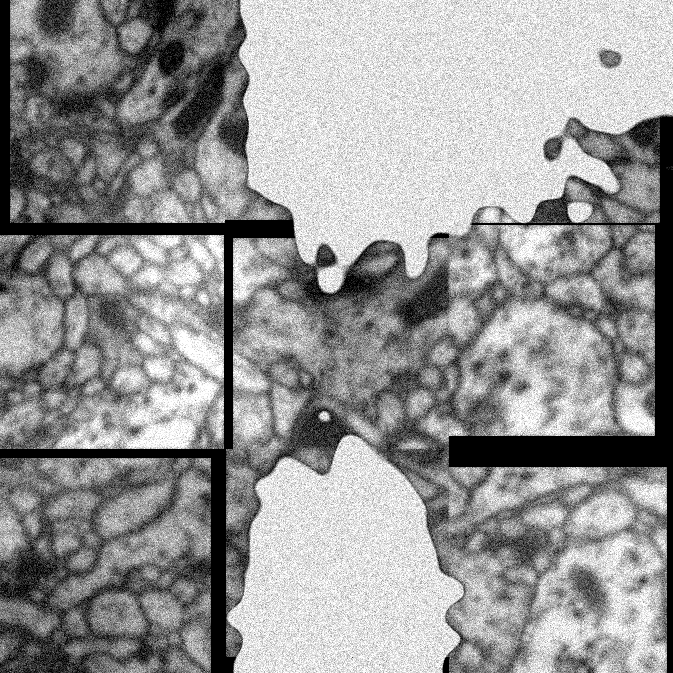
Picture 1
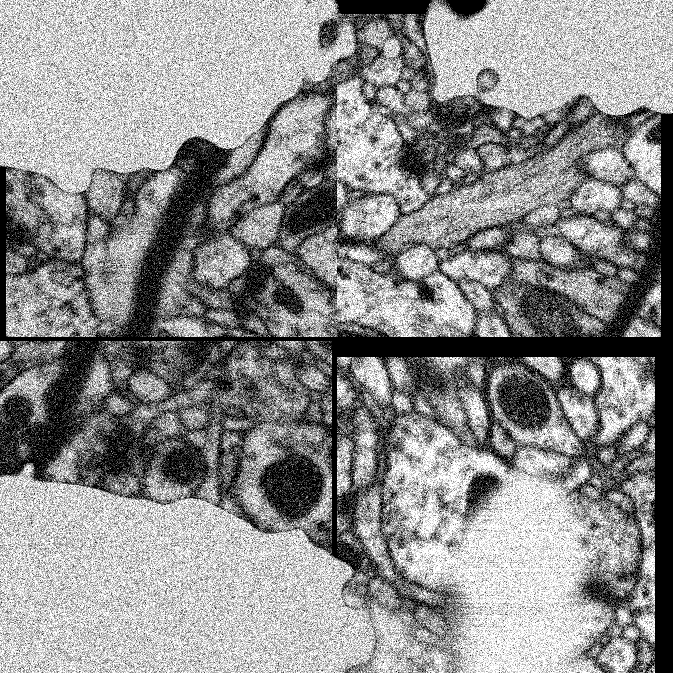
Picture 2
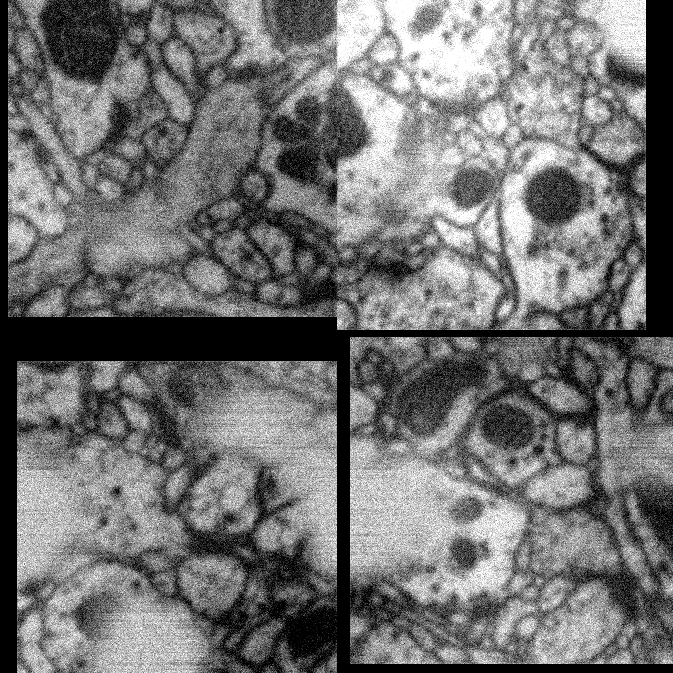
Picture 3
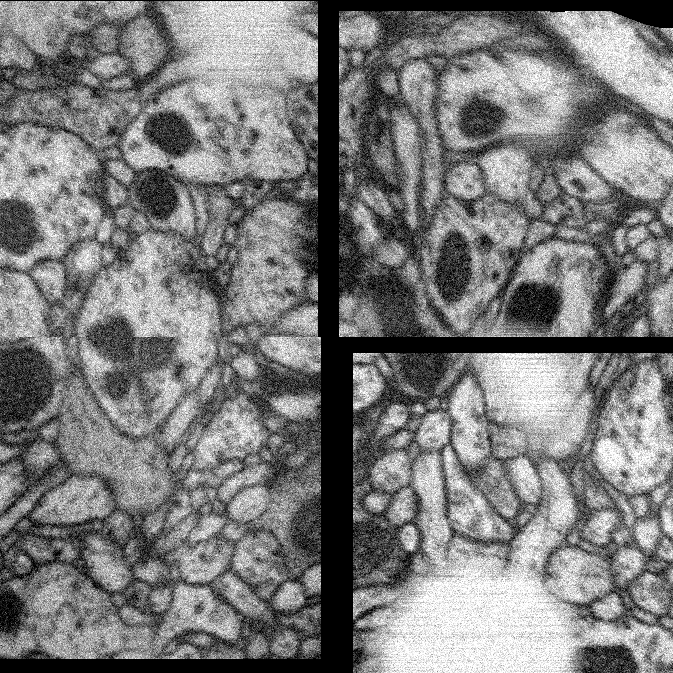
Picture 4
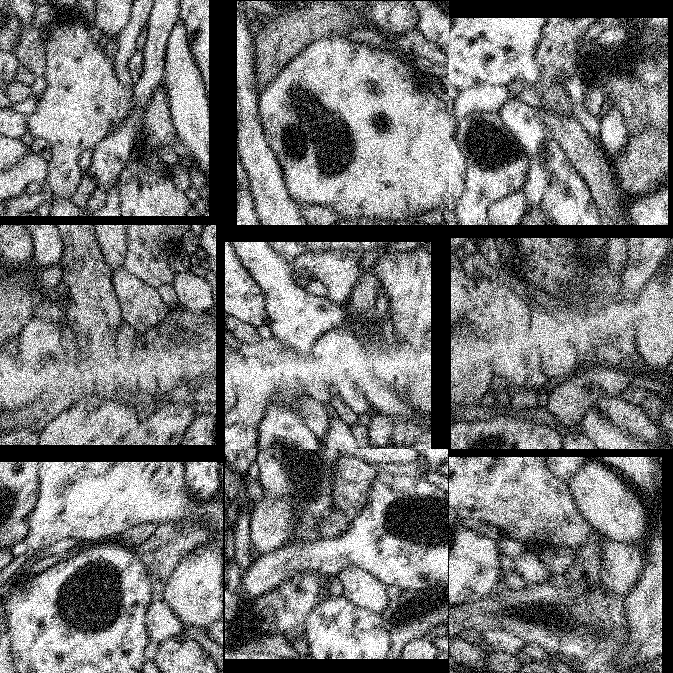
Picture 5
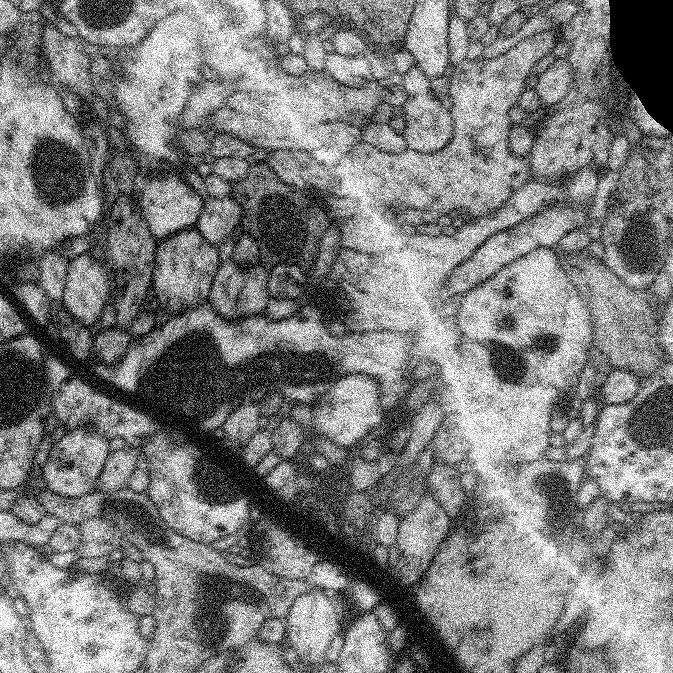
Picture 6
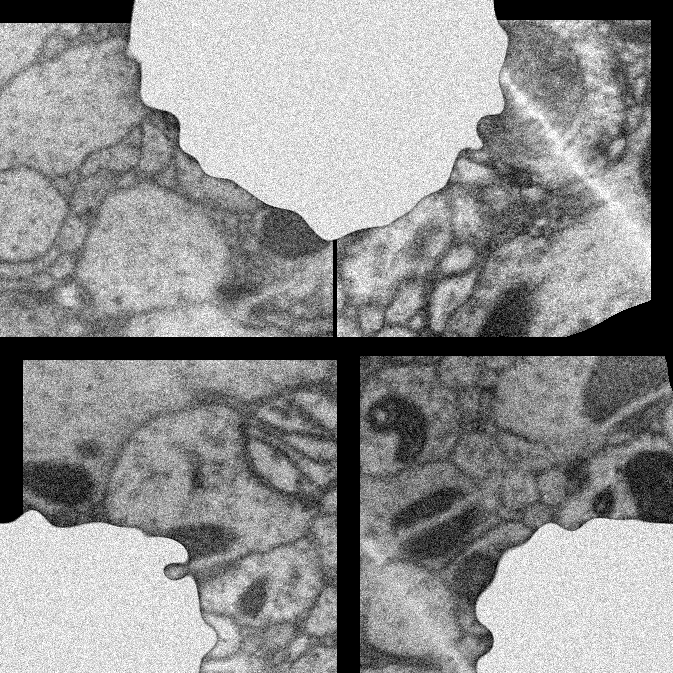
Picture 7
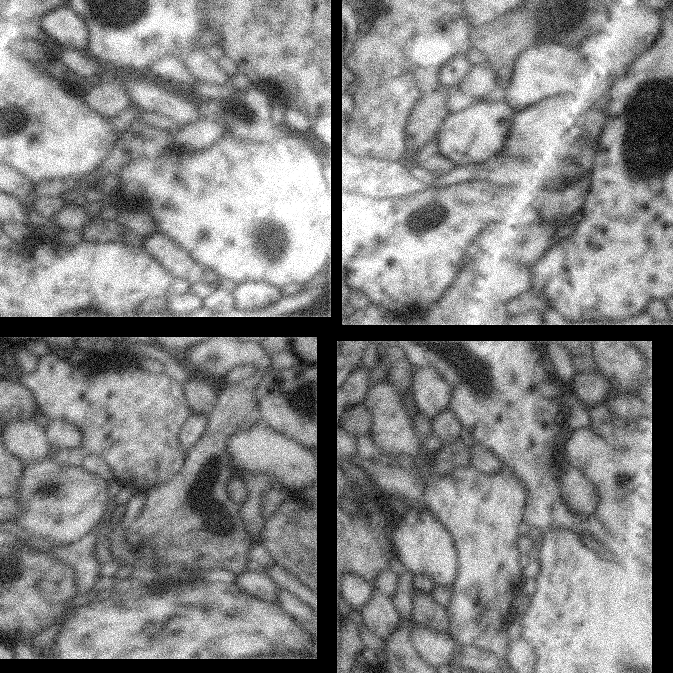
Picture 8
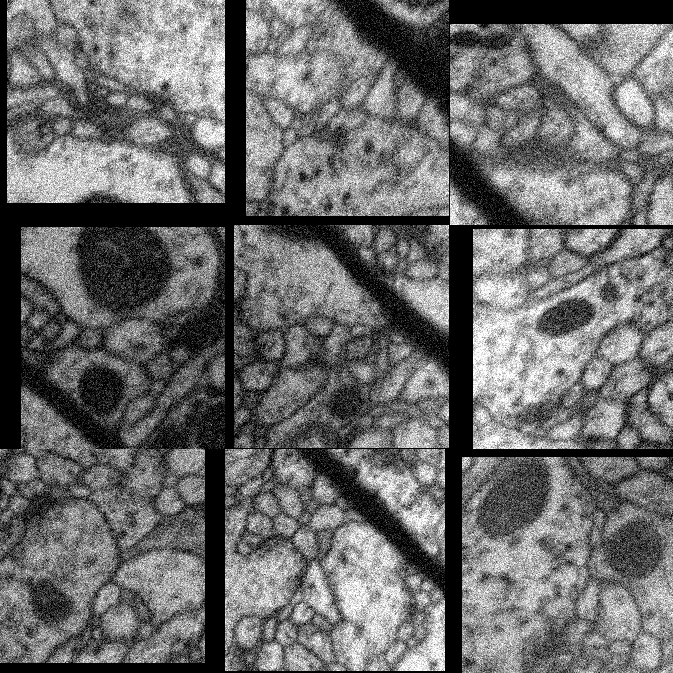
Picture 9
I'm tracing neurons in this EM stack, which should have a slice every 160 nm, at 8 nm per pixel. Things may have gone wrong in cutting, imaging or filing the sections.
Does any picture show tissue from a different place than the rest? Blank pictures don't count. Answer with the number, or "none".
7

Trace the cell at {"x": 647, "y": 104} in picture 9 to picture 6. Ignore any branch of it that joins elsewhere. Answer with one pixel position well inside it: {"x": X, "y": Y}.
{"x": 619, "y": 386}

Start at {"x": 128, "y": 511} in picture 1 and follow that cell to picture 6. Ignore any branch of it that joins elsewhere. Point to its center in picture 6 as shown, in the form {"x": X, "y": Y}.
{"x": 88, "y": 292}

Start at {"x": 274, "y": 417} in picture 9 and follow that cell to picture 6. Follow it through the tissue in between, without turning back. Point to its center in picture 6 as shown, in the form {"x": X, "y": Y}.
{"x": 249, "y": 292}

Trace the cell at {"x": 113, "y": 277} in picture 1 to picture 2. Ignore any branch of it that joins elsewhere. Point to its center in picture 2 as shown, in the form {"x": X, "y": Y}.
{"x": 488, "y": 268}

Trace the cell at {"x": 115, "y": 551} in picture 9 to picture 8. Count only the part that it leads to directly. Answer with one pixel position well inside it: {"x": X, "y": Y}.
{"x": 394, "y": 63}

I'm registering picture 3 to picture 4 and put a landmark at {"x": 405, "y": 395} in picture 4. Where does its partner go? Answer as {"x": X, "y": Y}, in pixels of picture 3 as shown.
{"x": 389, "y": 378}

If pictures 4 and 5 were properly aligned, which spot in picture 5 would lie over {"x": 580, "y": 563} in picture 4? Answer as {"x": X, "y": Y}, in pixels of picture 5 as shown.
{"x": 217, "y": 585}

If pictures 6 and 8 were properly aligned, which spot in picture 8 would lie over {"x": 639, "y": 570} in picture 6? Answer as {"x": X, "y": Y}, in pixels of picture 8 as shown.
{"x": 303, "y": 61}

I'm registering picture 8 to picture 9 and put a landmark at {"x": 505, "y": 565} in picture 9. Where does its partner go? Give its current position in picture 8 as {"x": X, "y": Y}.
{"x": 633, "y": 221}

